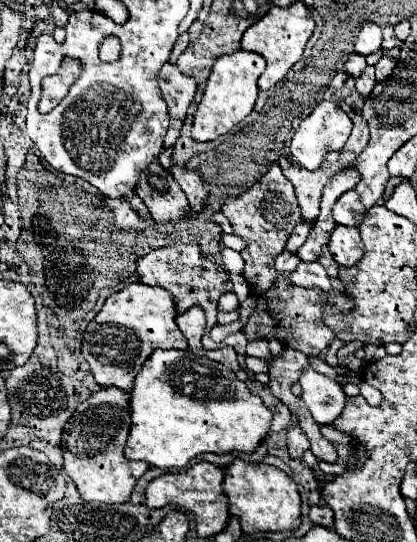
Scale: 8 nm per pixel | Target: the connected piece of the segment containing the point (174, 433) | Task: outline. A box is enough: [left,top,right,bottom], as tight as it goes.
[125,349,273,469]

